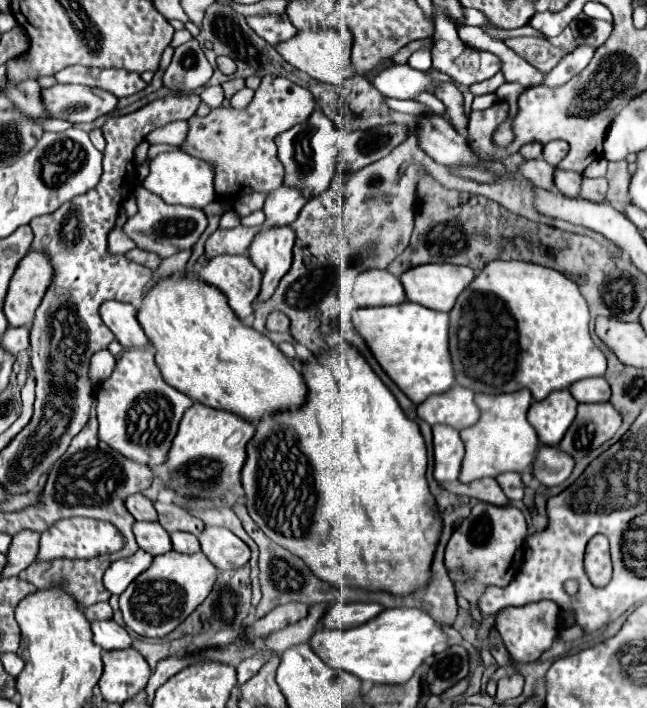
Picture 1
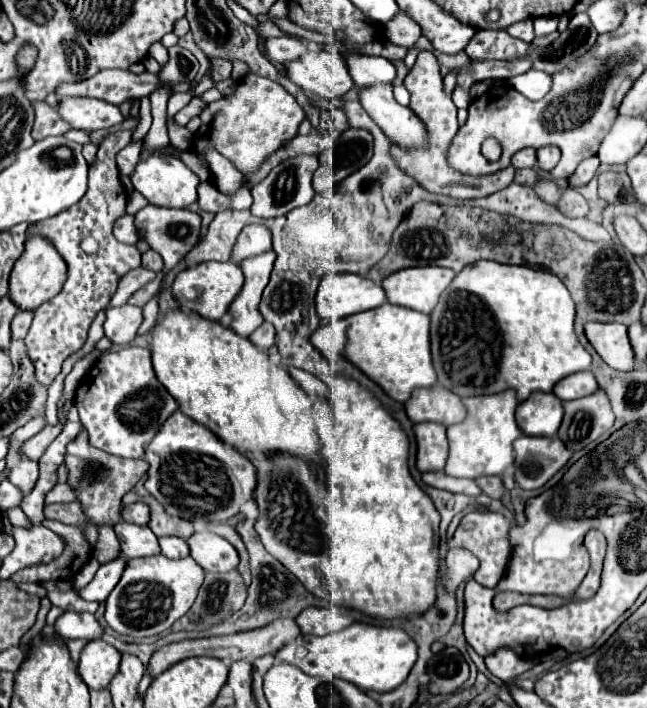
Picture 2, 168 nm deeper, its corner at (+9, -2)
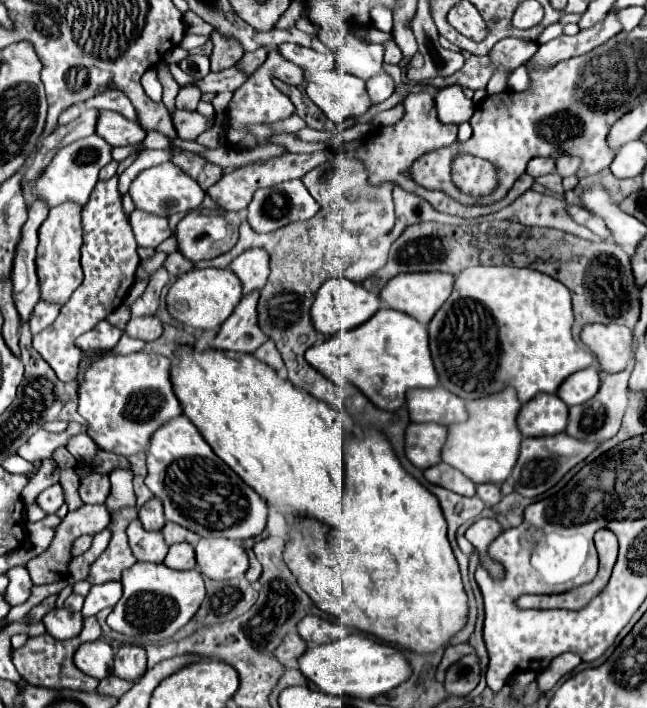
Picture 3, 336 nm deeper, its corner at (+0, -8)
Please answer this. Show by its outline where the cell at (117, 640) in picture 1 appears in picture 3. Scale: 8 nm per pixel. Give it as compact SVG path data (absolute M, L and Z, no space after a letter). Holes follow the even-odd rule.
M52 609L42 621L46 631L56 639L72 639L82 631L82 615L68 609Z

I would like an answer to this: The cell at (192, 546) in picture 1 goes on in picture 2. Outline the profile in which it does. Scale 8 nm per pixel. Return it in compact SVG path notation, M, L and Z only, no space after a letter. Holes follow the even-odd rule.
M163 537L163 539L159 539L159 547L161 547L161 555L165 555L169 559L181 559L181 557L189 555L187 541L181 537Z

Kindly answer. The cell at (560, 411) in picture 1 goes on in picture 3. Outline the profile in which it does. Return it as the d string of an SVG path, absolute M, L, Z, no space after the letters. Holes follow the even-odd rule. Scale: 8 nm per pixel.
M536 395L522 405L518 427L524 437L548 437L566 431L568 407L556 395Z

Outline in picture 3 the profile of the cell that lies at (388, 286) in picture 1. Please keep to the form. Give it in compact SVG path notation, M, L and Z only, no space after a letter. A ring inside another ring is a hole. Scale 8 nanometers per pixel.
M346 277L328 279L316 293L316 301L312 305L312 323L314 327L324 335L334 335L342 329L354 329L362 323L366 323L378 309L382 307L382 301L376 293L364 289L360 283L354 283Z

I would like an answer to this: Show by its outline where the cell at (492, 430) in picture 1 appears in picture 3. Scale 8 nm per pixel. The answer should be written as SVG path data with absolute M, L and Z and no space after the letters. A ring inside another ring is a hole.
M512 387L500 391L500 395L488 395L484 399L468 401L468 421L448 427L448 443L444 445L442 461L462 471L474 483L504 483L516 461L522 443L522 433L518 431L516 417L520 413L520 401Z

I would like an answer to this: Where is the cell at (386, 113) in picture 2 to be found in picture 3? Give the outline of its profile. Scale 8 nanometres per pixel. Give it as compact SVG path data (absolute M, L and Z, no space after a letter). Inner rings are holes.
M388 73L376 75L376 77L366 81L366 91L368 91L370 99L372 99L372 105L378 105L378 103L386 101L394 93L394 89L396 89L396 85L394 85L394 81L392 81L392 77Z

